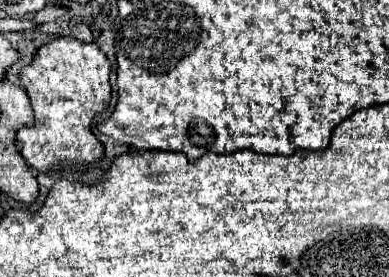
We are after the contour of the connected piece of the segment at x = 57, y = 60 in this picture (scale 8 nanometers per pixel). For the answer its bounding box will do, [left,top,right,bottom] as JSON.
[18,36,110,172]

